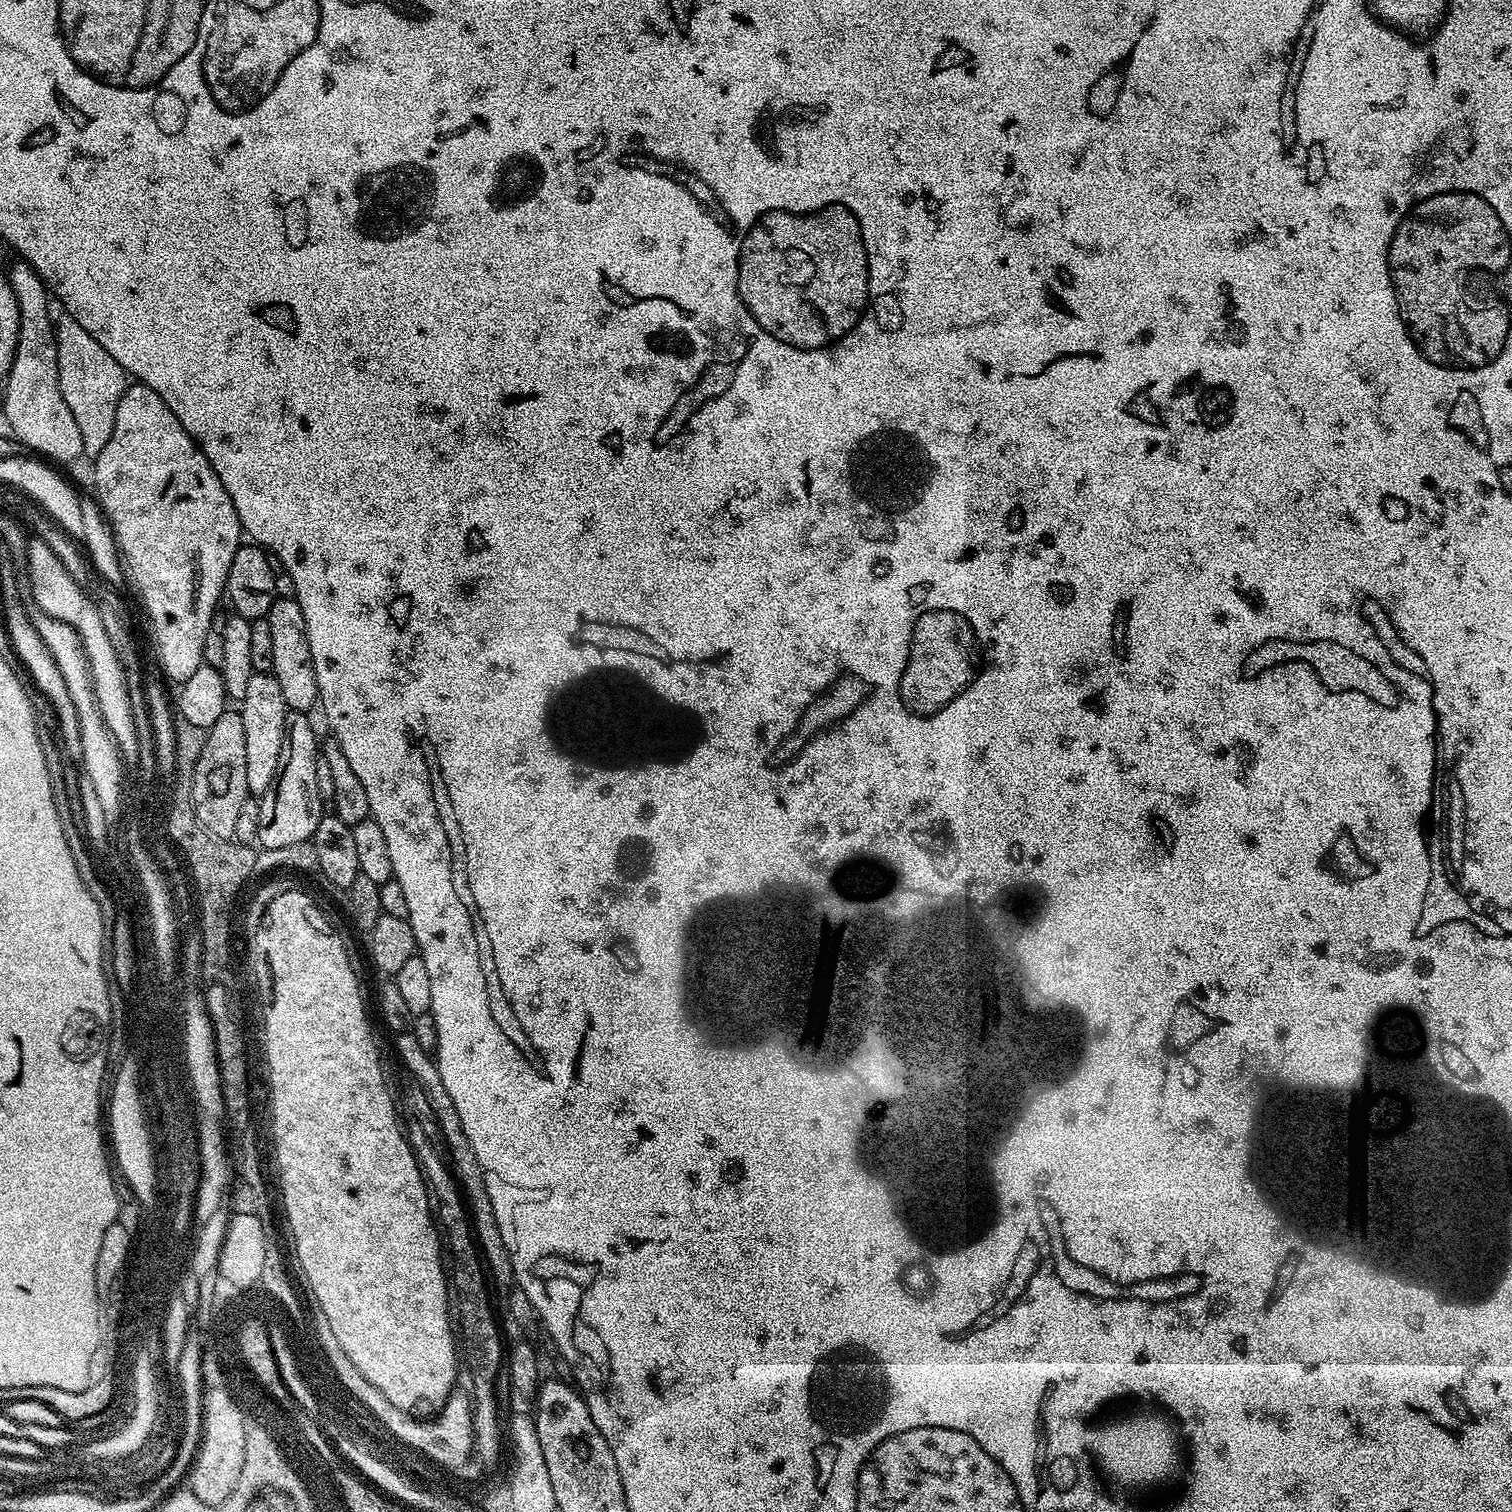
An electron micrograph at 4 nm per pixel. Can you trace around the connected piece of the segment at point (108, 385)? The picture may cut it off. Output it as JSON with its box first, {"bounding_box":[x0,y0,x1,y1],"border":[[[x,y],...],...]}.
{"bounding_box":[55,314,126,456],"border":[[[64,314],[55,321],[55,334],[58,354],[58,382],[62,398],[70,408],[74,421],[82,434],[83,455],[95,456],[110,442],[110,434],[114,434],[114,418],[118,418],[118,402],[126,387],[126,373],[102,346],[98,346],[98,338],[91,336],[73,316]]]}

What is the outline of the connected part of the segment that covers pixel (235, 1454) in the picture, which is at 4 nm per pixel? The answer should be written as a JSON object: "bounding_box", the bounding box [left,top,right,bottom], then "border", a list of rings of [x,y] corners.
{"bounding_box":[190,1390,243,1506],"border":[[[218,1390],[209,1395],[208,1403],[208,1436],[205,1443],[196,1453],[196,1463],[190,1473],[190,1491],[202,1502],[219,1506],[230,1498],[230,1490],[234,1490],[237,1473],[241,1472],[240,1463],[243,1455],[243,1428],[240,1415],[232,1407],[232,1401]]]}

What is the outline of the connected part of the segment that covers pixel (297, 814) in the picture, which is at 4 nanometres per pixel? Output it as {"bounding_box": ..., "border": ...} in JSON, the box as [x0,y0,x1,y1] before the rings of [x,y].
{"bounding_box":[255,710,326,849],"border":[[[289,710],[284,723],[282,754],[278,754],[276,782],[271,789],[272,808],[261,807],[255,843],[261,849],[294,846],[294,842],[311,840],[318,822],[326,814],[326,805],[318,796],[317,767],[318,740],[312,729],[309,713]]]}

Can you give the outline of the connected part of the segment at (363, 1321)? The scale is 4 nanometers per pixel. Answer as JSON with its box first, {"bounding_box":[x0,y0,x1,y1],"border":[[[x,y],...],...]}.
{"bounding_box":[255,891,458,1411],"border":[[[288,891],[278,894],[272,902],[266,907],[266,913],[263,915],[260,926],[256,929],[255,947],[259,955],[267,954],[270,960],[266,963],[269,974],[272,976],[272,1000],[267,1005],[266,1015],[264,1018],[264,1031],[268,1033],[268,1049],[270,1053],[270,1086],[272,1087],[272,1113],[270,1121],[275,1125],[275,1133],[270,1138],[270,1144],[276,1147],[276,1168],[280,1171],[280,1192],[284,1195],[284,1212],[288,1215],[288,1228],[292,1231],[290,1243],[297,1250],[296,1262],[300,1263],[302,1270],[310,1278],[310,1290],[314,1290],[314,1298],[318,1298],[318,1304],[324,1307],[326,1313],[326,1322],[330,1322],[330,1330],[334,1330],[334,1338],[338,1338],[338,1343],[342,1345],[342,1350],[346,1350],[346,1358],[358,1366],[358,1370],[366,1378],[366,1382],[374,1382],[378,1390],[392,1402],[400,1403],[405,1410],[419,1411],[430,1410],[438,1402],[438,1398],[444,1397],[444,1391],[451,1395],[454,1392],[454,1382],[456,1380],[456,1356],[458,1357],[458,1345],[454,1339],[454,1329],[451,1320],[448,1319],[448,1287],[444,1277],[444,1261],[442,1259],[442,1240],[438,1235],[437,1225],[434,1223],[434,1212],[428,1209],[428,1200],[430,1204],[430,1192],[426,1187],[426,1177],[417,1161],[416,1153],[412,1151],[412,1146],[408,1142],[405,1129],[400,1129],[400,1120],[396,1117],[396,1104],[392,1101],[392,1096],[388,1093],[388,1084],[384,1081],[384,1072],[380,1069],[380,1056],[376,1053],[376,1044],[372,1041],[372,1028],[368,1025],[370,1020],[369,1009],[363,1012],[356,1012],[356,987],[361,982],[348,980],[348,964],[340,964],[340,950],[332,948],[332,939],[320,936],[318,930],[310,926],[310,922],[304,919],[304,905],[297,902],[296,892]]]}

